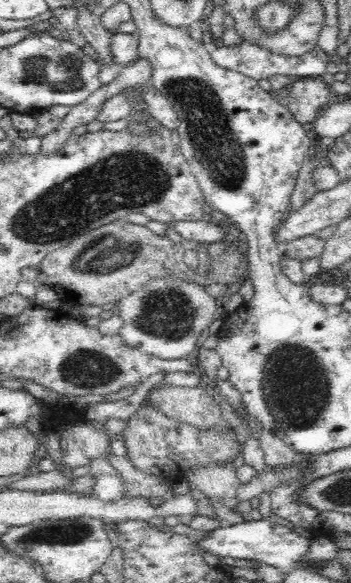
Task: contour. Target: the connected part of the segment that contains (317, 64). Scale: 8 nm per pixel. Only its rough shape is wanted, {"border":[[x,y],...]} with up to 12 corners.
{"border":[[242,39],[210,47],[213,62],[256,81],[321,77],[331,53],[275,54]]}

